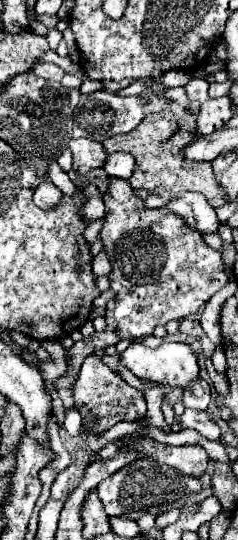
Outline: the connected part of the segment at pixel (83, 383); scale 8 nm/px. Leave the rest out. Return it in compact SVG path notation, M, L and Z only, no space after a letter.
M92 354L82 362L80 368L80 376L78 382L74 386L74 400L76 400L76 408L80 410L82 416L86 416L86 412L98 412L98 428L94 428L96 434L102 434L104 430L112 428L114 424L118 424L120 420L128 420L134 422L138 418L142 418L146 414L146 400L144 394L132 386L128 386L116 372L112 372L100 356Z

